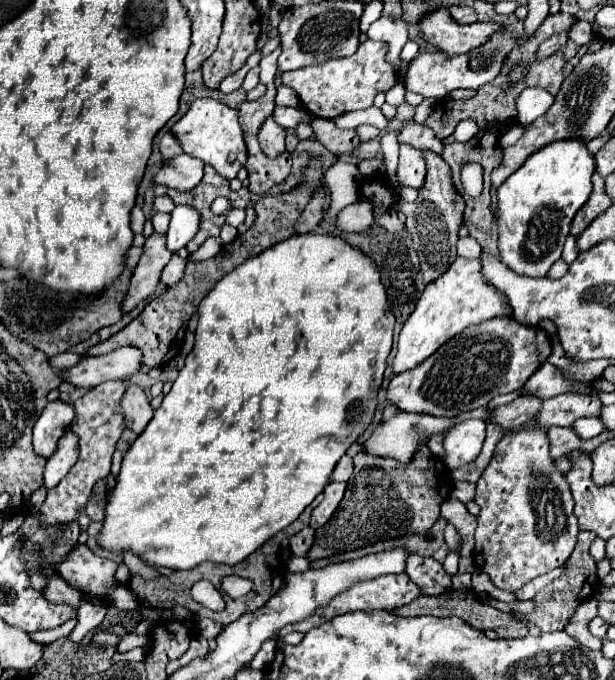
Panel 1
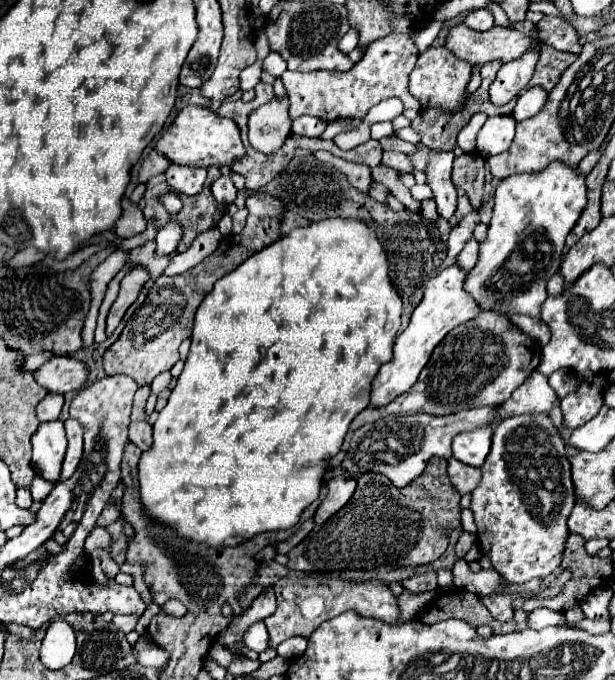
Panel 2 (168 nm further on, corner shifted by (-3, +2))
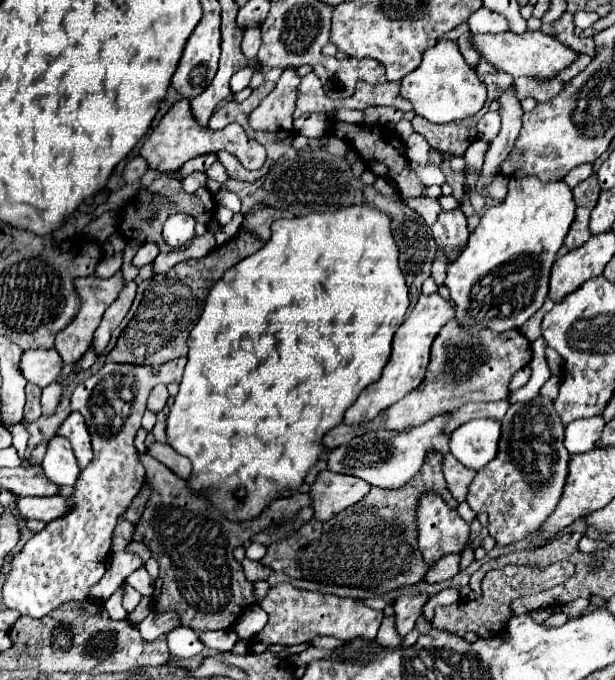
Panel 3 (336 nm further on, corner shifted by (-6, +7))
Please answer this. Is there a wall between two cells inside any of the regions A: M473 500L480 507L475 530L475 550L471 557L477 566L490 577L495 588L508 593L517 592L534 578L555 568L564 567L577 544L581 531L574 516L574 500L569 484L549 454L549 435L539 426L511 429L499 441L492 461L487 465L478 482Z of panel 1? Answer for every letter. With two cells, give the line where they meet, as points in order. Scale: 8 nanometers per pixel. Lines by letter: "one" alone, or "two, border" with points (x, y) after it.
A: one

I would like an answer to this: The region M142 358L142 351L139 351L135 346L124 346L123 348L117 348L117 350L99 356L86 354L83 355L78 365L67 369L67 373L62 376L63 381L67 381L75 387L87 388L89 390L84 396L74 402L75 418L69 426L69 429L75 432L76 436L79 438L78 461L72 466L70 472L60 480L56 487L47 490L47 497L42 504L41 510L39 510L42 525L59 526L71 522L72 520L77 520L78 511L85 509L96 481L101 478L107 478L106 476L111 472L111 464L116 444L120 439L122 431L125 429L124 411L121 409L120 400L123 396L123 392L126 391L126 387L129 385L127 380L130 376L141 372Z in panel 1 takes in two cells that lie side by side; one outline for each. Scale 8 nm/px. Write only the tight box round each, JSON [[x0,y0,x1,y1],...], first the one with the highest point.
[[63,346,142,389],[39,381,128,526]]

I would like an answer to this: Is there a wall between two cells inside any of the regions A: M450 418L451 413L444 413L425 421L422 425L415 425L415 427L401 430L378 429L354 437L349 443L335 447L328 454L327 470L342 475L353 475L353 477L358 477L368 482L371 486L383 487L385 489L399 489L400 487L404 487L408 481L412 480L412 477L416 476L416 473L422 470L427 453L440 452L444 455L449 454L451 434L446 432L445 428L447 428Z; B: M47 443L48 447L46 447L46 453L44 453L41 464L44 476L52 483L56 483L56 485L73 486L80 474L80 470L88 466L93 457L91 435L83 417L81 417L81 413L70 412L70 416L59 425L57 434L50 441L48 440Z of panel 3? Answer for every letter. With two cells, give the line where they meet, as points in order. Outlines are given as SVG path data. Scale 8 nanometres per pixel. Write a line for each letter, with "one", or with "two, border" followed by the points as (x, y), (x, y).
A: one
B: two, border (57, 435), (63, 435), (67, 438), (76, 463), (81, 468)

